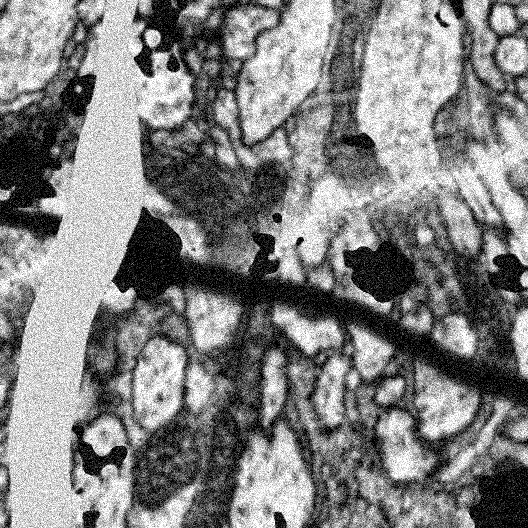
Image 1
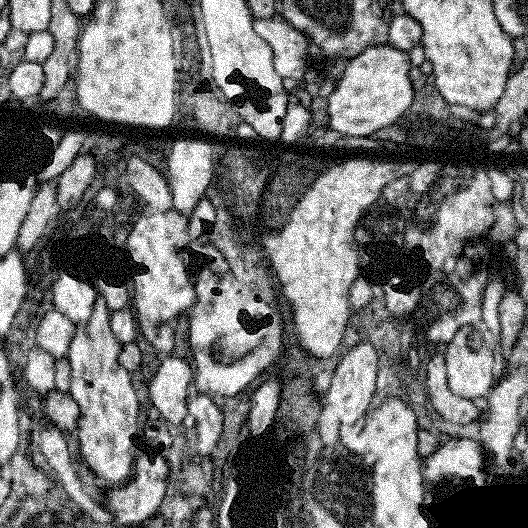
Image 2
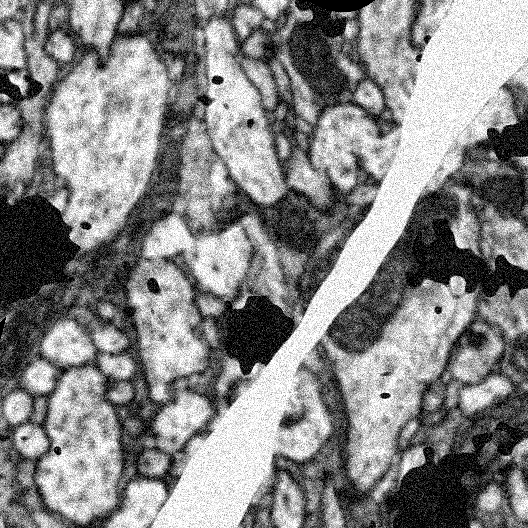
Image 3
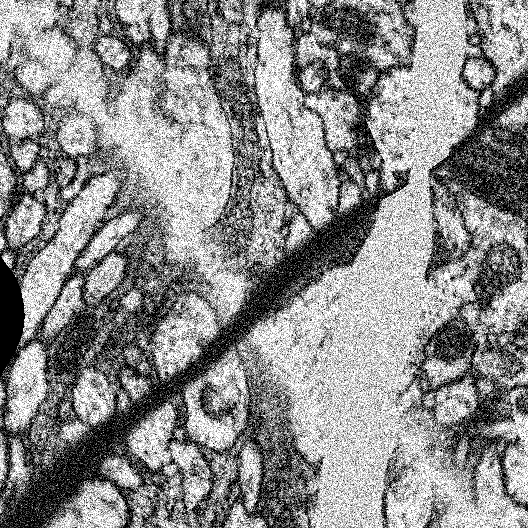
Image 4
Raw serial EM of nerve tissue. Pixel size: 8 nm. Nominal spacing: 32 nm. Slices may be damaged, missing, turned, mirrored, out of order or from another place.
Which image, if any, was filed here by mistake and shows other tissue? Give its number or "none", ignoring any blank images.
none

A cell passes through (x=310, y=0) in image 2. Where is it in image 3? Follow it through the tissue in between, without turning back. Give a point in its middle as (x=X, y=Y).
(x=311, y=57)

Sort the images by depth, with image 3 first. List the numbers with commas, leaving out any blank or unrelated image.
3, 1, 2, 4

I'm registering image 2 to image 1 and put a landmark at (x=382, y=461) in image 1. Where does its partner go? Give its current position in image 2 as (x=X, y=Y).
(x=164, y=495)

